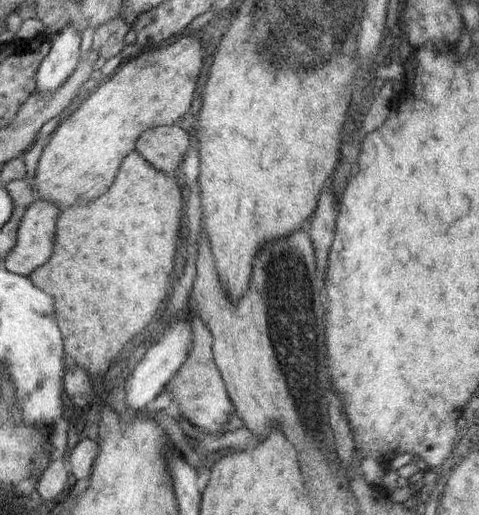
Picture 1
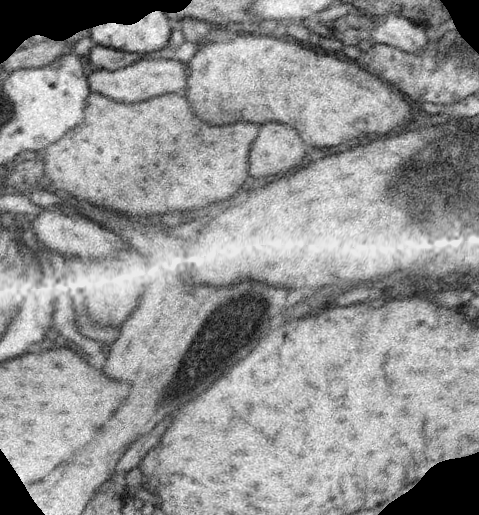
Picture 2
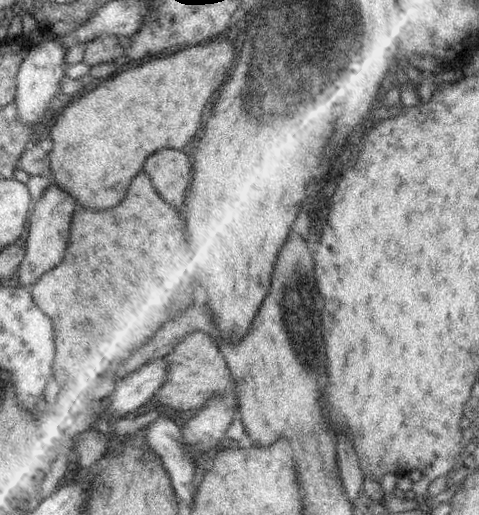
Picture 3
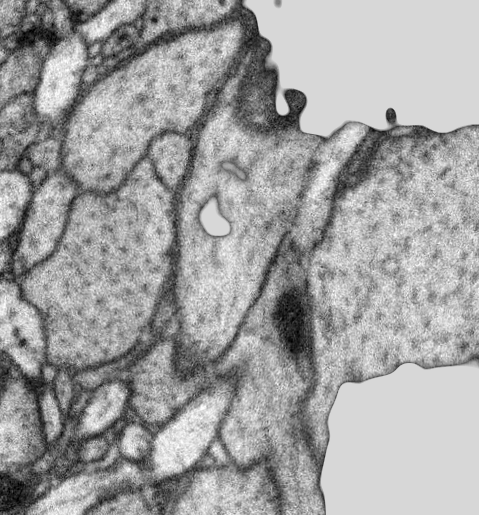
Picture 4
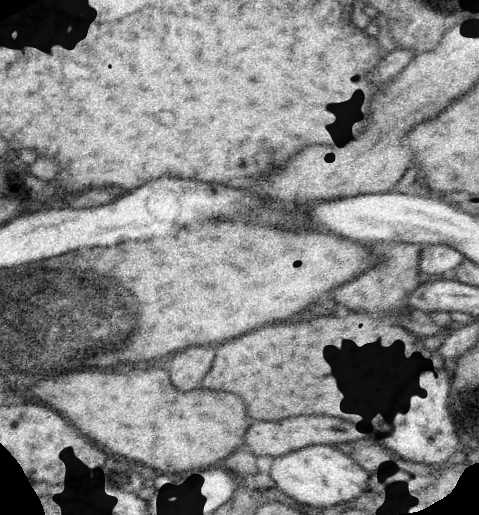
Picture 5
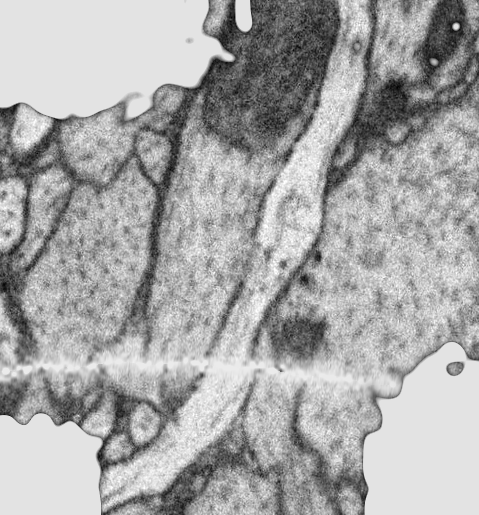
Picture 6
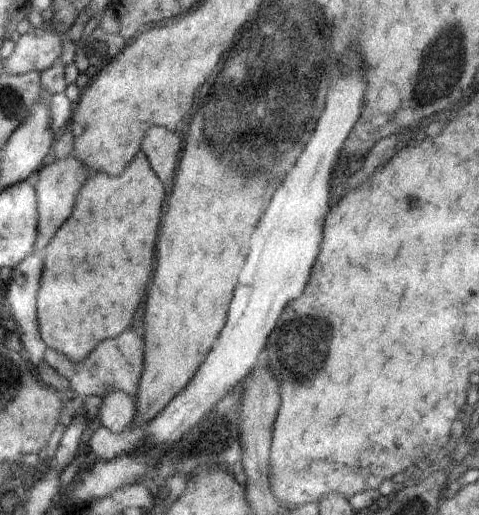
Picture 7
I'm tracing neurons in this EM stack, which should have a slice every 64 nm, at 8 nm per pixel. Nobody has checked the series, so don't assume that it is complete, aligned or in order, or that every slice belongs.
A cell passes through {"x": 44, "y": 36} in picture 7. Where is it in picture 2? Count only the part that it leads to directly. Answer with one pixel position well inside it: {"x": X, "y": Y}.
{"x": 396, "y": 31}

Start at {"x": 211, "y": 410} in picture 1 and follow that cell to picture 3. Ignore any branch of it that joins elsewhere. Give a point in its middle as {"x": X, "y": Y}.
{"x": 198, "y": 373}

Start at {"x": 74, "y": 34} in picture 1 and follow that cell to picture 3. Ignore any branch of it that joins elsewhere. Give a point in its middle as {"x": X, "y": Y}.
{"x": 38, "y": 81}

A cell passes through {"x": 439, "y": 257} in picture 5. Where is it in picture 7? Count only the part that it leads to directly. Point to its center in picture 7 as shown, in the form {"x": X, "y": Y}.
{"x": 117, "y": 411}

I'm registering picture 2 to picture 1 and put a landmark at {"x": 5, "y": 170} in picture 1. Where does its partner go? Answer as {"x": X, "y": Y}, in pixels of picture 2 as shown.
{"x": 185, "y": 20}

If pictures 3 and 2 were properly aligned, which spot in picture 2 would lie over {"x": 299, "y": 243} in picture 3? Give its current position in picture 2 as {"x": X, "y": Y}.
{"x": 272, "y": 301}

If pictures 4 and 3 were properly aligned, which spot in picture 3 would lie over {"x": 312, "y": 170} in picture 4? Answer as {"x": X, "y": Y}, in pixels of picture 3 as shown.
{"x": 310, "y": 156}

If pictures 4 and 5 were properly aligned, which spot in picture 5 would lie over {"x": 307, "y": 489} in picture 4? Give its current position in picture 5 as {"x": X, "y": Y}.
{"x": 391, "y": 93}

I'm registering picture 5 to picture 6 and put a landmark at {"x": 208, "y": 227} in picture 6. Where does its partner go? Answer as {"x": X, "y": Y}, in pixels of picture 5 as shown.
{"x": 223, "y": 288}

